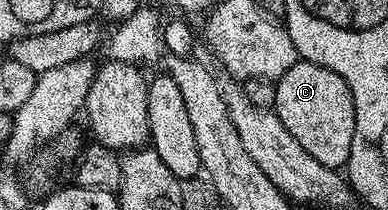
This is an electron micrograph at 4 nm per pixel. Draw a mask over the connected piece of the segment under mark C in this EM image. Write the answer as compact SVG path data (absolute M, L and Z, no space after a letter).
M300 61L275 83L275 116L293 133L293 138L321 165L346 168L355 132L355 106L349 85L333 69Z

